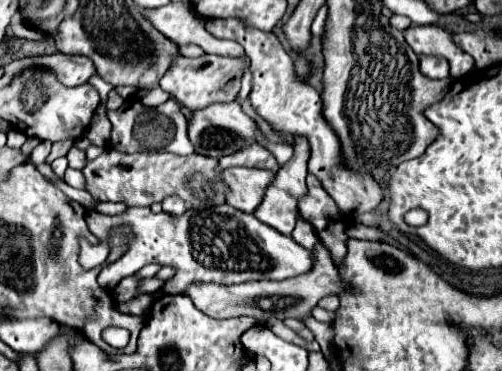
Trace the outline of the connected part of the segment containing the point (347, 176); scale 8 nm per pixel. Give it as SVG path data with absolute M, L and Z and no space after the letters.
M208 19L206 21L208 31L218 39L232 39L238 41L248 59L250 59L250 73L254 77L252 91L250 91L250 103L258 117L262 117L266 123L272 125L272 129L302 135L310 143L310 161L308 171L312 171L322 183L324 189L332 195L332 199L338 203L338 207L344 213L366 213L374 209L382 201L382 189L378 183L374 183L368 175L358 175L352 171L346 171L340 163L340 143L336 133L328 127L328 123L322 117L322 101L320 93L298 77L294 71L292 57L284 51L278 37L268 31L260 31L254 27L248 27L244 19Z

